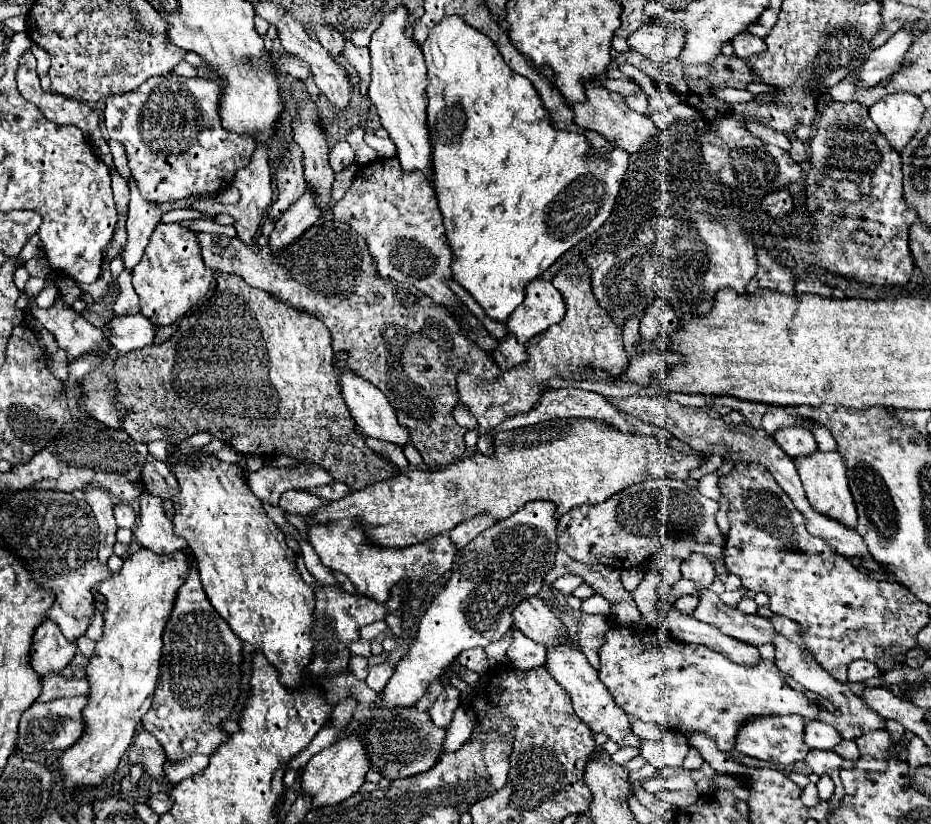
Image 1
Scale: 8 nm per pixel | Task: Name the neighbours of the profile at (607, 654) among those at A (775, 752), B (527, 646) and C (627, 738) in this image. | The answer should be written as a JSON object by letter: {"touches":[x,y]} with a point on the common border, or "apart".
{"A":{"touches":[763,717]},"B":"apart","C":{"touches":[611,695]}}

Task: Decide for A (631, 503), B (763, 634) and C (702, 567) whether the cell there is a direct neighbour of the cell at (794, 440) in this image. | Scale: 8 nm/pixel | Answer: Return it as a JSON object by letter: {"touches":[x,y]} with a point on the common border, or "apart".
{"A":"apart","B":"apart","C":"apart"}

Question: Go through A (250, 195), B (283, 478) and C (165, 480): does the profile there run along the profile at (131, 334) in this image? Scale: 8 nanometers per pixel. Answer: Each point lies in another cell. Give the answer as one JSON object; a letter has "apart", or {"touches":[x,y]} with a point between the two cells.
{"A":"apart","B":"apart","C":"apart"}

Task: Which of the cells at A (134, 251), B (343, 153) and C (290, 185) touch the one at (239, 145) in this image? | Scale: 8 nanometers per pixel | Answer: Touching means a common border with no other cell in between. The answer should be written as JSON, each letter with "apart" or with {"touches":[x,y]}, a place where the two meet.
{"A":{"touches":[157,202]},"B":"apart","C":"apart"}

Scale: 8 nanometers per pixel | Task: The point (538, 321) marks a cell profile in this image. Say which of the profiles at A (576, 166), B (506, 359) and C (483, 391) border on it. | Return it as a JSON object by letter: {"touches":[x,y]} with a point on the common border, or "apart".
{"A":{"touches":[523,299]},"B":{"touches":[516,339]},"C":{"touches":[561,319]}}

